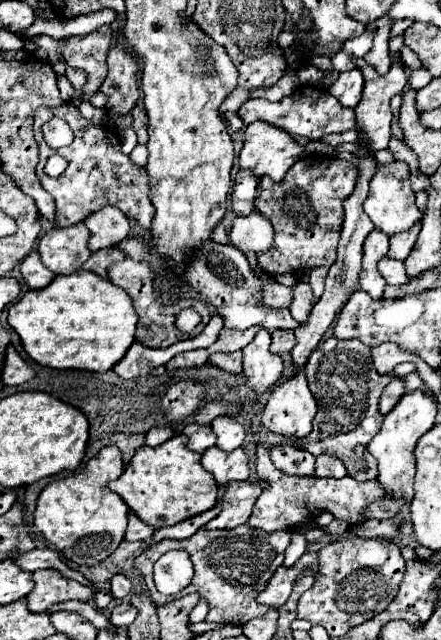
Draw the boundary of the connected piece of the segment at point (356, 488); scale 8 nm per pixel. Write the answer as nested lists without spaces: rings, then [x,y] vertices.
[[[261,441],[257,443],[257,475],[263,479],[263,493],[259,495],[253,513],[249,517],[249,527],[261,529],[267,533],[273,531],[295,531],[305,523],[313,523],[321,513],[329,511],[335,519],[347,521],[349,525],[357,525],[365,521],[365,509],[369,503],[377,503],[383,499],[385,491],[377,481],[357,481],[351,475],[341,479],[321,479],[321,477],[299,477],[299,475],[285,475],[273,467],[269,457],[271,443]]]

